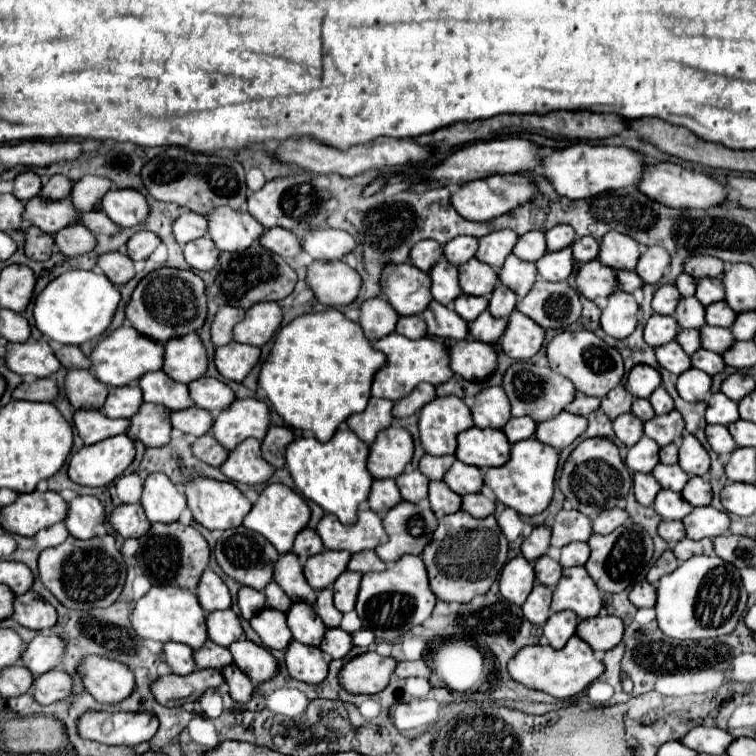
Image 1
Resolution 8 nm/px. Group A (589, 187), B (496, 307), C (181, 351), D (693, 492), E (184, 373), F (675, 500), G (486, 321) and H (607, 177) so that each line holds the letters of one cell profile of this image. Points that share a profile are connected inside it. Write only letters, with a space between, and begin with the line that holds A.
A H
B
C E
D
F
G

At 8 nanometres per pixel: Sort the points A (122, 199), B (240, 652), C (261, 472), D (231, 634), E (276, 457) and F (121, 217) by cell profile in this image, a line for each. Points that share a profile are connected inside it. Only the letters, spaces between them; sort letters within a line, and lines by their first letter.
A F
B
C
D
E

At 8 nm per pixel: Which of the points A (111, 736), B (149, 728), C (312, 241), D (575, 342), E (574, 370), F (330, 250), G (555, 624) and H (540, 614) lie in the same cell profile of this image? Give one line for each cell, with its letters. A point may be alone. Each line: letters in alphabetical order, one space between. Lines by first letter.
A B
C F
D E
G
H

